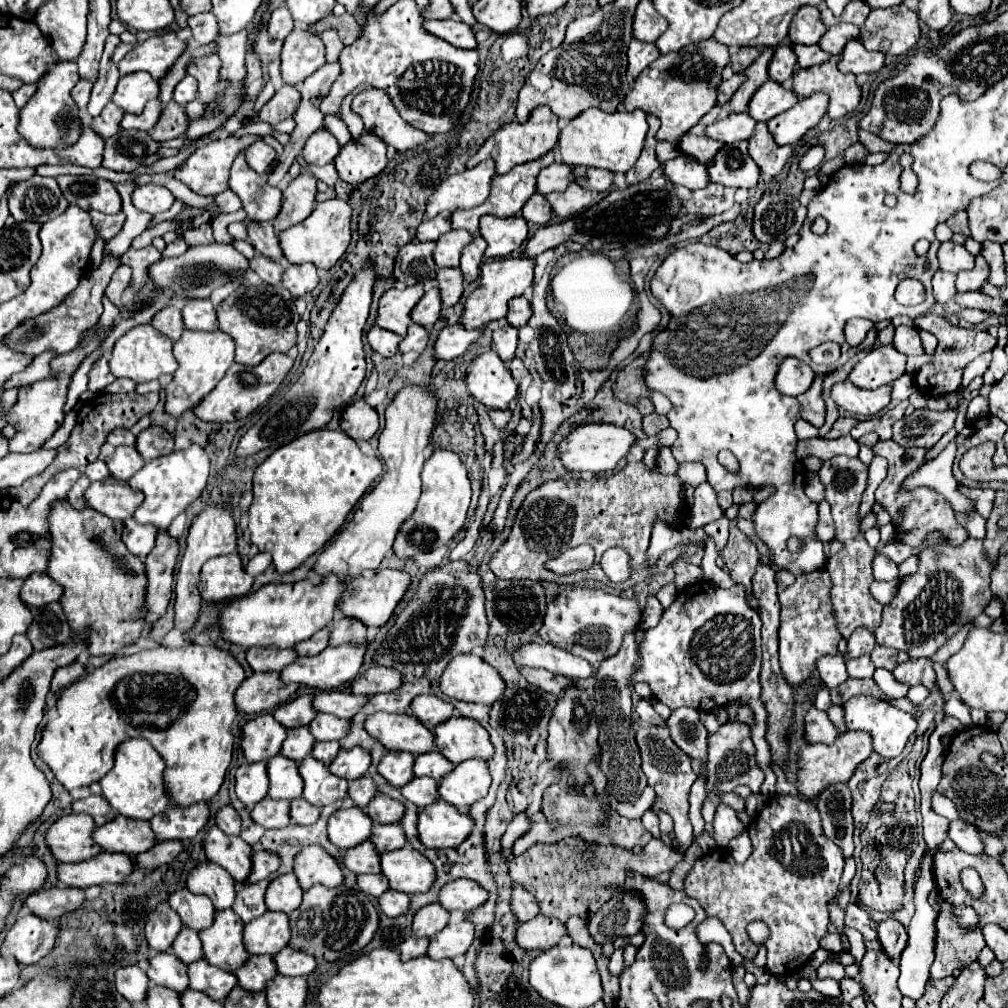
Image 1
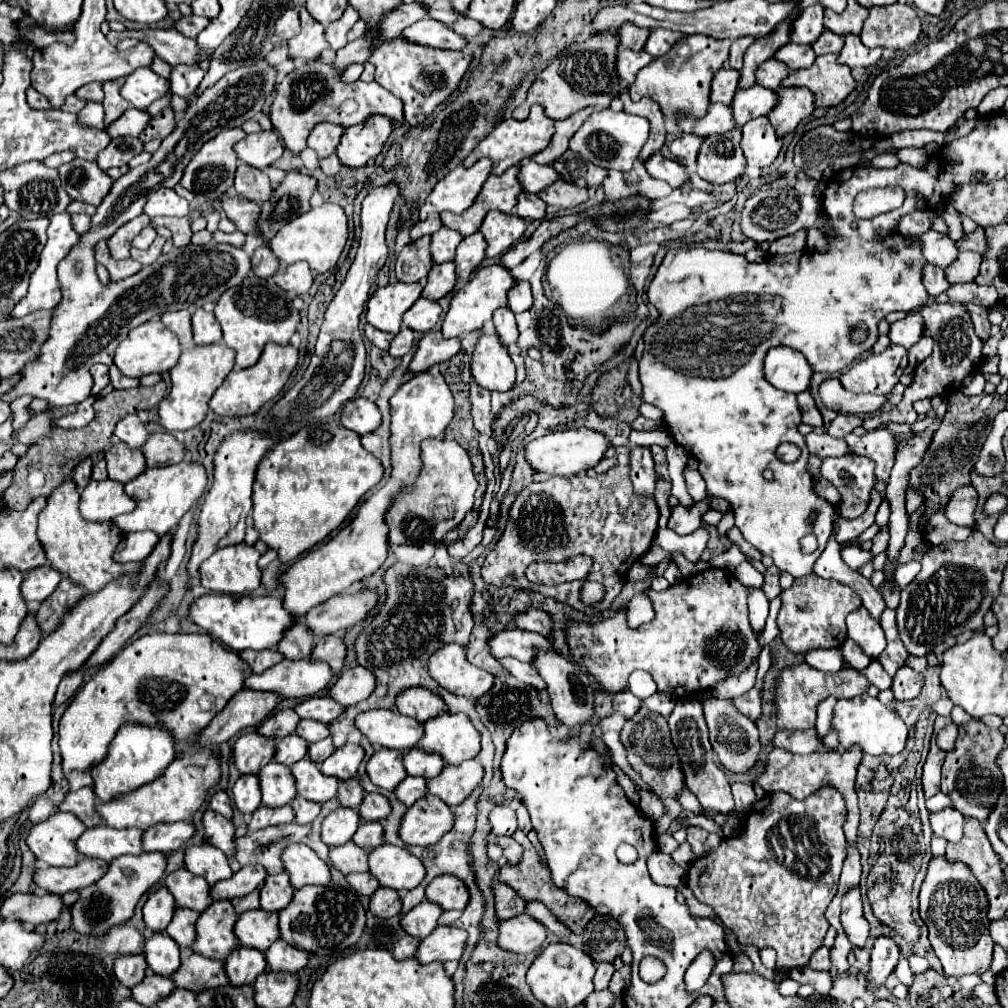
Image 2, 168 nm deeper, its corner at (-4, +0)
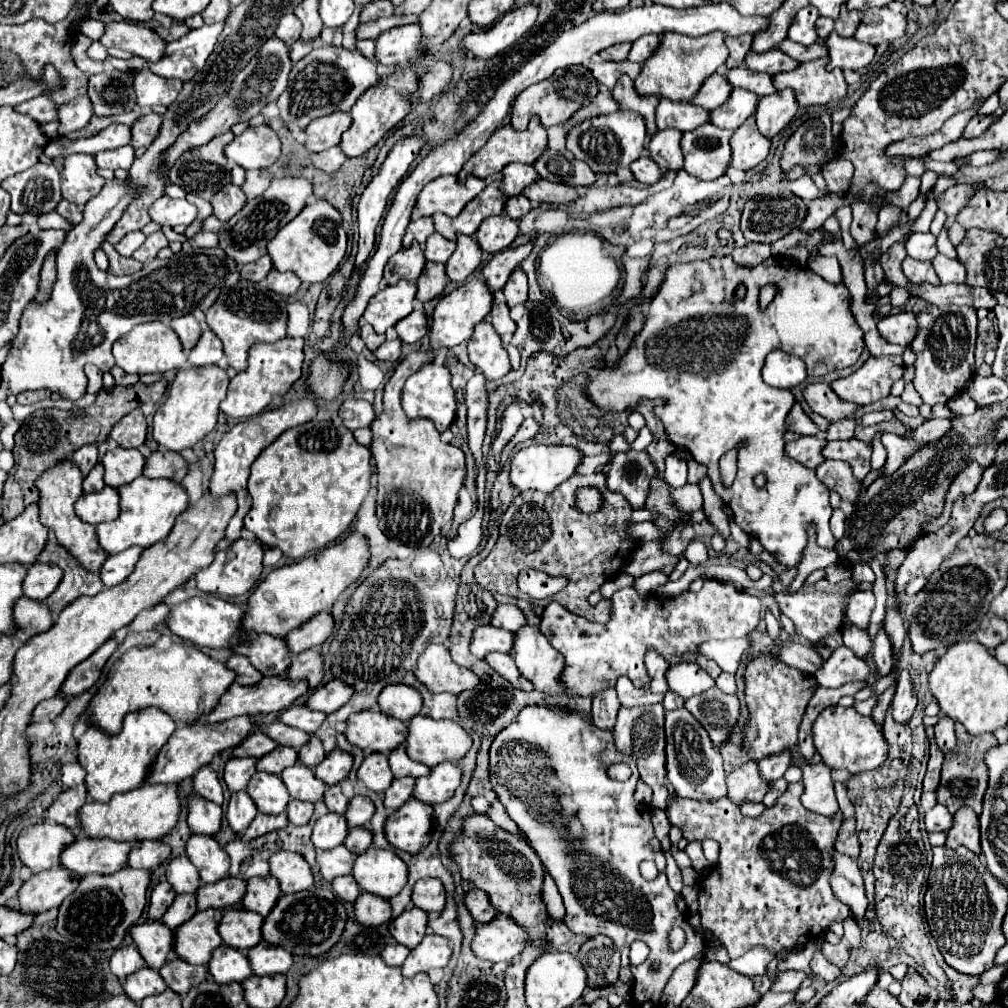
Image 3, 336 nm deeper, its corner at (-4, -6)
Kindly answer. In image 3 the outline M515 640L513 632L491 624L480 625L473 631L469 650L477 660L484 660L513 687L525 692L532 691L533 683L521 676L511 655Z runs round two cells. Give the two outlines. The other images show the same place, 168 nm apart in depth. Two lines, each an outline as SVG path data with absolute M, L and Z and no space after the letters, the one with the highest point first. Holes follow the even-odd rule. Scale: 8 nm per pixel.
M491 624L480 625L474 629L469 650L477 660L484 660L489 653L512 653L516 640L513 632L493 627Z
M501 652L489 653L488 656L484 658L484 661L493 668L498 675L501 675L506 681L509 681L513 687L525 692L533 690L533 683L521 676L521 672L519 672L511 654Z

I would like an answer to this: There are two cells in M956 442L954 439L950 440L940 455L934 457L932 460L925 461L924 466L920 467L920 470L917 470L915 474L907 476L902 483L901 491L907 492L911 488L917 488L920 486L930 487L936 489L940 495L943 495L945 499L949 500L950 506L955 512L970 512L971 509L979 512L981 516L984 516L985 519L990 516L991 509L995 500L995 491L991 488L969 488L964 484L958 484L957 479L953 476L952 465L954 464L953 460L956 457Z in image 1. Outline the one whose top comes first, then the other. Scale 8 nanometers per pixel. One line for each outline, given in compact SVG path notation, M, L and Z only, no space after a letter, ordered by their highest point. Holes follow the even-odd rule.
M950 440L940 455L925 461L915 474L907 476L902 483L901 491L907 492L911 488L920 486L936 489L940 495L949 500L955 512L970 512L974 504L971 499L959 493L957 479L953 476L952 465L956 457L956 442Z
M958 484L957 490L959 490L959 493L965 495L965 497L971 499L974 504L972 509L979 512L979 514L984 516L987 520L992 511L991 509L994 504L993 501L995 500L996 492L991 488L969 488L964 484Z

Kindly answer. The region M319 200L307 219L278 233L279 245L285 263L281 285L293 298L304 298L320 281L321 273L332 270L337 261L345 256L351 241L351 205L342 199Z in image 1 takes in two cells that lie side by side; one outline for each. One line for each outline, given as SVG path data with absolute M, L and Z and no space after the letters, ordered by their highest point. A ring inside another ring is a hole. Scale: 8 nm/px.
M328 198L329 201L319 200L307 219L300 221L289 229L278 233L279 245L285 263L311 263L318 272L332 270L337 261L345 256L351 241L351 205L342 199Z
M311 263L287 264L283 272L281 285L293 298L304 298L311 293L320 281L321 273Z

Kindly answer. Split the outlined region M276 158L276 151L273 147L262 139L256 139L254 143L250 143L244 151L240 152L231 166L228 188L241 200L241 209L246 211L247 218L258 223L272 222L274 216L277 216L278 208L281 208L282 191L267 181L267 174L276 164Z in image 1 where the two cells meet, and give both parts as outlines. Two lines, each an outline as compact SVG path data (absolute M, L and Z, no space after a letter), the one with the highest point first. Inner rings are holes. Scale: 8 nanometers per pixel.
M256 139L250 143L244 151L247 165L258 174L269 174L274 164L276 164L276 151L262 139Z
M240 152L230 170L228 181L230 191L233 191L241 200L242 210L246 211L247 218L258 223L272 222L281 208L282 191L268 183L266 174L258 174L249 165Z

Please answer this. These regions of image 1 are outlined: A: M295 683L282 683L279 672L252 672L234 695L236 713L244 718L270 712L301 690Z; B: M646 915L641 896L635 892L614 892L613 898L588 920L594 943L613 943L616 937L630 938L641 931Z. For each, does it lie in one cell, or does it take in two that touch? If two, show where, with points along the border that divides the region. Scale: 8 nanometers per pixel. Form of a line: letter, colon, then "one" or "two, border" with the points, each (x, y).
A: one
B: one

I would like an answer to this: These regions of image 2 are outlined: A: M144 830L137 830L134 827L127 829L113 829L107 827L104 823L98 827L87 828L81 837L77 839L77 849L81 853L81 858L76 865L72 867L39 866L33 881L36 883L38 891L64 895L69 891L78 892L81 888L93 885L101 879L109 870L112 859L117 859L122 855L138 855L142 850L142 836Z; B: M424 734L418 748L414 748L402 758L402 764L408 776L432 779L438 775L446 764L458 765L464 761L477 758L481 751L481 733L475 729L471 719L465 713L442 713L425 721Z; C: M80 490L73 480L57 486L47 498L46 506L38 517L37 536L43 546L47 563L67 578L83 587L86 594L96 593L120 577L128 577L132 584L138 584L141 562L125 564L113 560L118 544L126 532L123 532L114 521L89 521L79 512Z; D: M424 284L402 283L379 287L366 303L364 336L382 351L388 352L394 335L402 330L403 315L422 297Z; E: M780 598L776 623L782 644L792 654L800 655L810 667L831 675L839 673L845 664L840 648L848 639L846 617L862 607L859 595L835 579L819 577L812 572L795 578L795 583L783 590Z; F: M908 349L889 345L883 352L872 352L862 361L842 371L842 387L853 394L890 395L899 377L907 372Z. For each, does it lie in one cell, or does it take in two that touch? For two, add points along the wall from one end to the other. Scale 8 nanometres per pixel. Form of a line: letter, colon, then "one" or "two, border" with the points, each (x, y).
A: two, border (82, 856), (101, 858), (109, 862)
B: two, border (418, 748), (437, 753), (446, 763)
C: one
D: two, border (367, 324), (385, 330), (393, 336)
E: two, border (839, 648), (816, 648), (809, 650), (801, 657)
F: one

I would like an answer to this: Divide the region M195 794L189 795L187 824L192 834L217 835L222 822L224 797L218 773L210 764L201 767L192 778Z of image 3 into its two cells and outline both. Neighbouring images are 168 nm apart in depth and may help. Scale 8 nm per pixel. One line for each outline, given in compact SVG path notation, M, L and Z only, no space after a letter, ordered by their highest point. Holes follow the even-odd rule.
M210 764L201 767L192 780L196 794L202 795L204 799L217 805L223 805L222 784L219 782L218 773L215 772L215 769Z
M192 794L185 802L187 805L187 824L192 834L217 835L222 822L222 808L202 795Z

